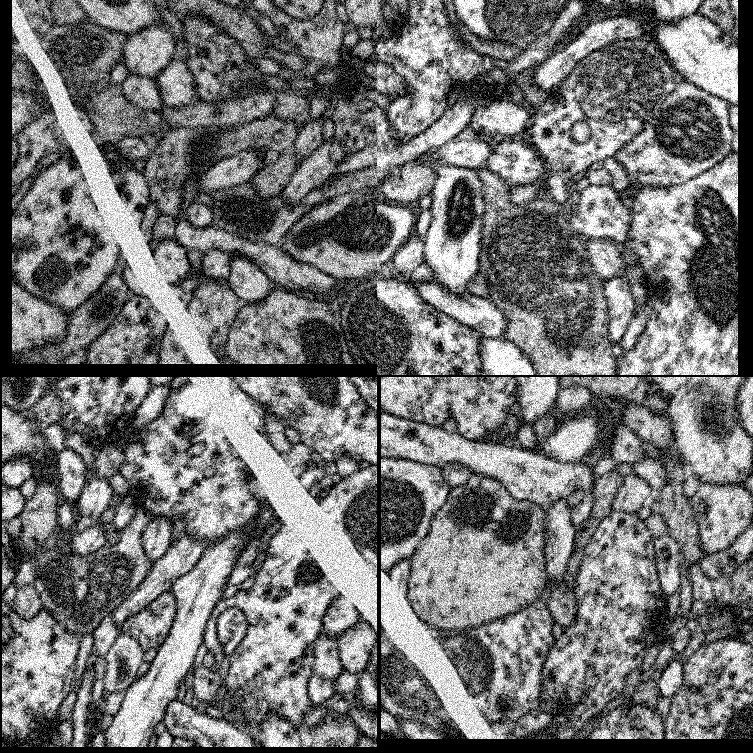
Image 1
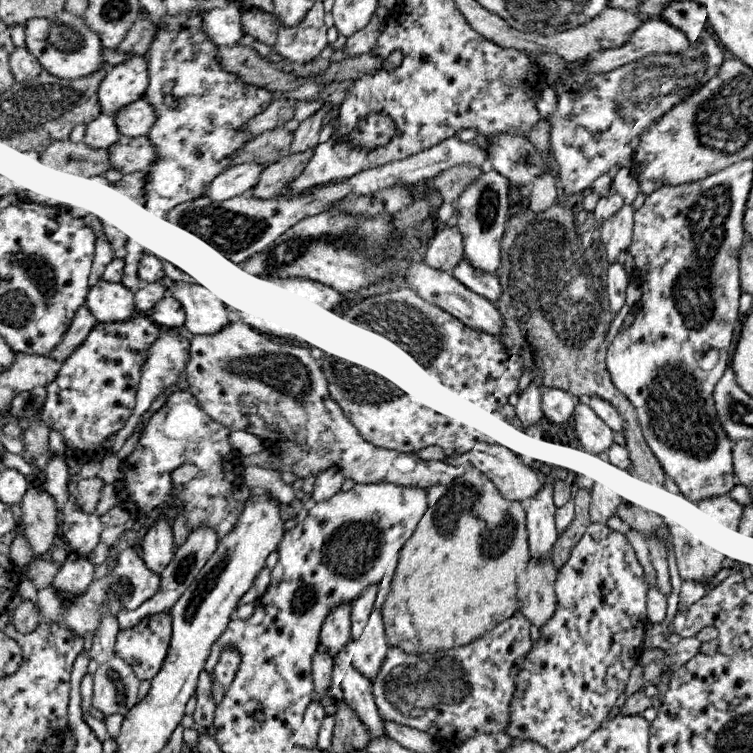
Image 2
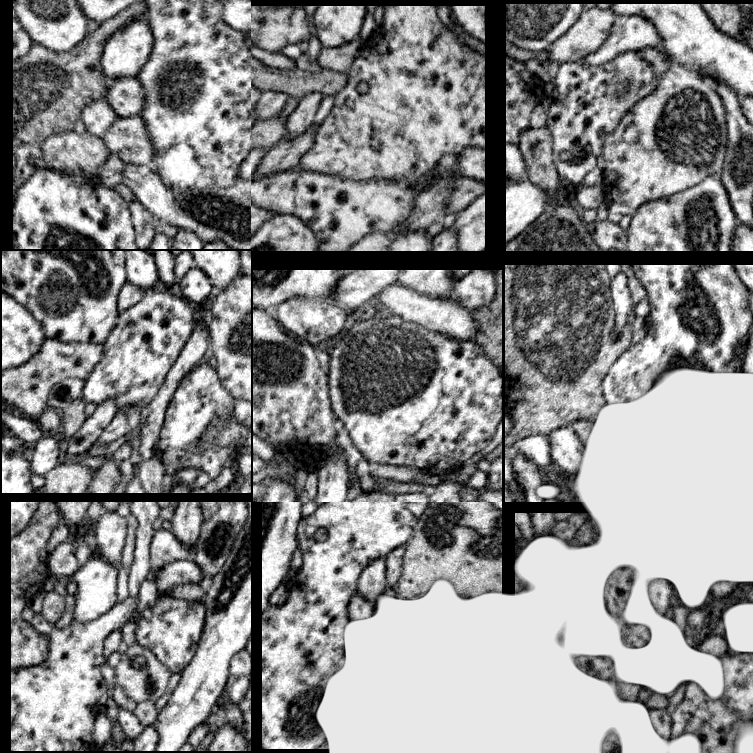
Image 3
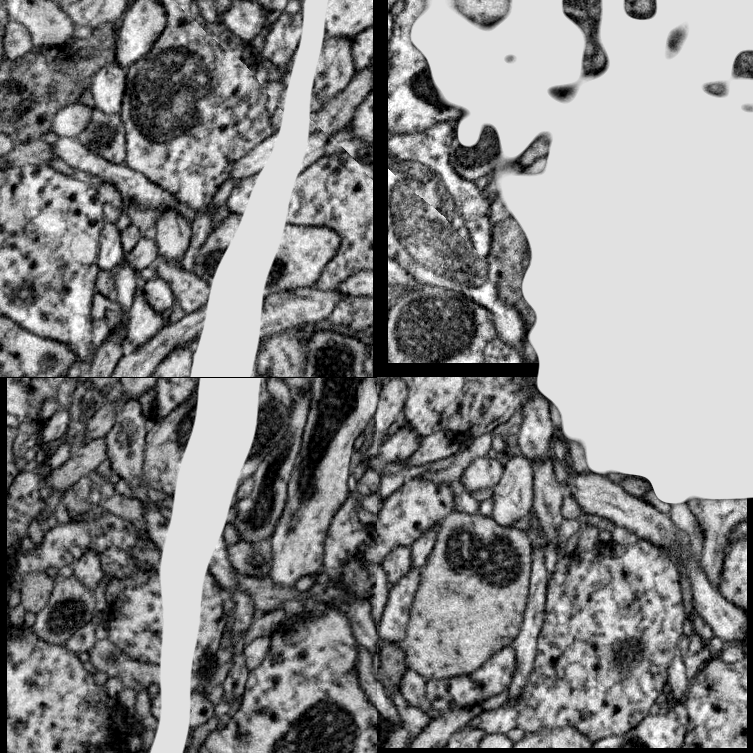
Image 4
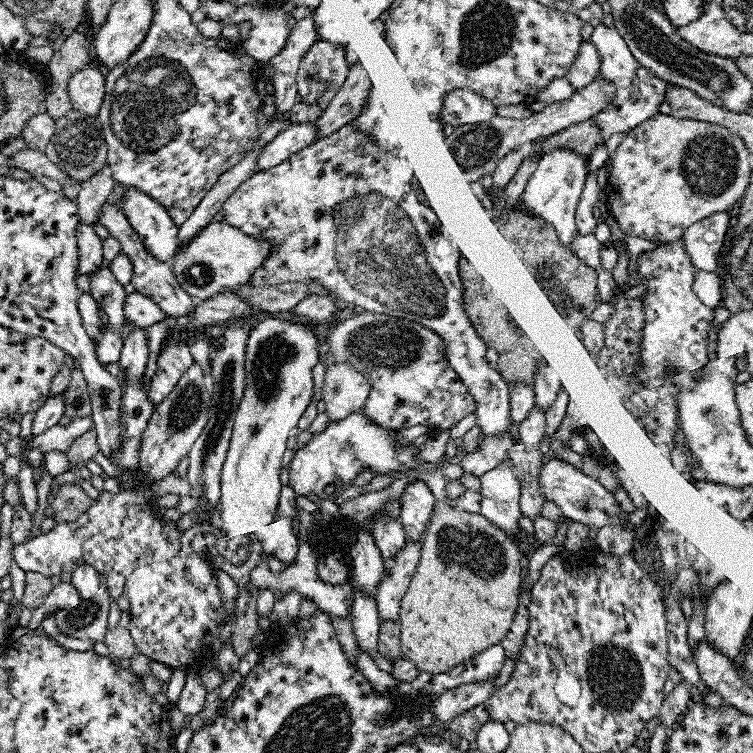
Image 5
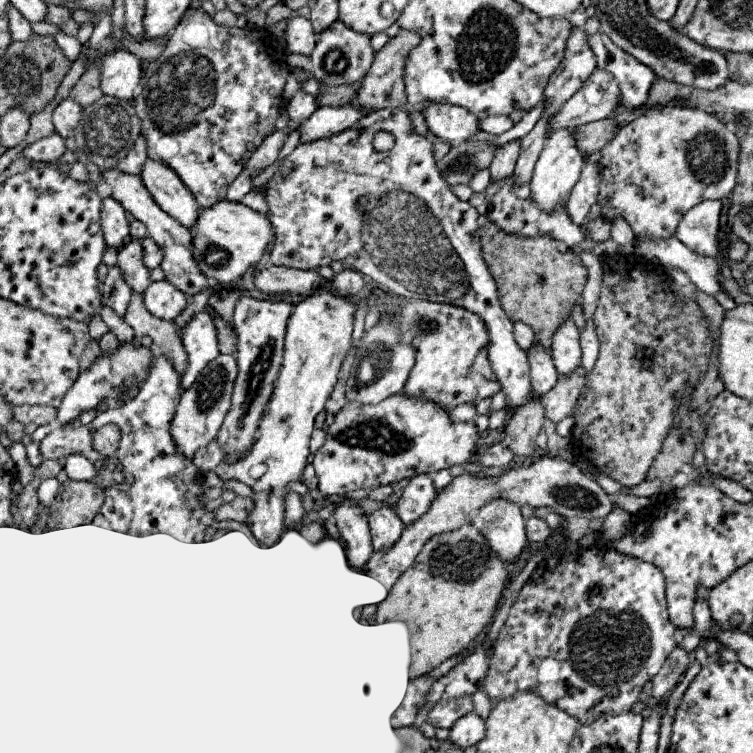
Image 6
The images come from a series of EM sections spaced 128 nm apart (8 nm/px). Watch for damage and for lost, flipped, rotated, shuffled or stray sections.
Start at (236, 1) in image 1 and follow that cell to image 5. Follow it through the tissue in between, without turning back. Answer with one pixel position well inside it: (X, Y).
(269, 37)

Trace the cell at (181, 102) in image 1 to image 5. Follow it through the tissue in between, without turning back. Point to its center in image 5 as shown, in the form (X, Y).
(87, 89)

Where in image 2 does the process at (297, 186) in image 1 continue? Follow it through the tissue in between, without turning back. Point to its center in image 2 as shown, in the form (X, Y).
(446, 76)

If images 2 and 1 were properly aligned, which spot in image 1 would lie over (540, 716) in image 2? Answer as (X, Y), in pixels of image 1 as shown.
(557, 698)

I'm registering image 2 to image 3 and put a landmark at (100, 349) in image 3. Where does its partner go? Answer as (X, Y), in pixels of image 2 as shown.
(57, 365)

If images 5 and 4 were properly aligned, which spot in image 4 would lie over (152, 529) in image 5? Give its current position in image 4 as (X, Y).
(157, 529)

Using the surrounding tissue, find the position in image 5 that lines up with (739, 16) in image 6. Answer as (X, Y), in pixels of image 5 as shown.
(752, 26)

